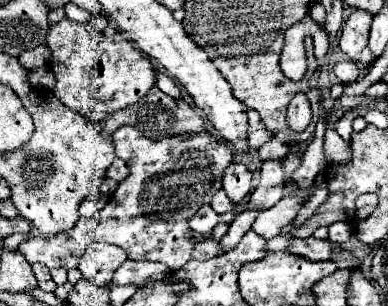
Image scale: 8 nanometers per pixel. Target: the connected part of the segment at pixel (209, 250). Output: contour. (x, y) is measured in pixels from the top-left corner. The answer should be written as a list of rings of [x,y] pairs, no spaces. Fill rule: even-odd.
[[[205,239],[205,241],[201,241],[201,243],[197,243],[195,245],[195,259],[199,259],[199,261],[203,261],[203,259],[211,259],[211,257],[215,257],[215,255],[221,255],[223,253],[223,245],[221,245],[221,241],[217,241],[217,239]]]

